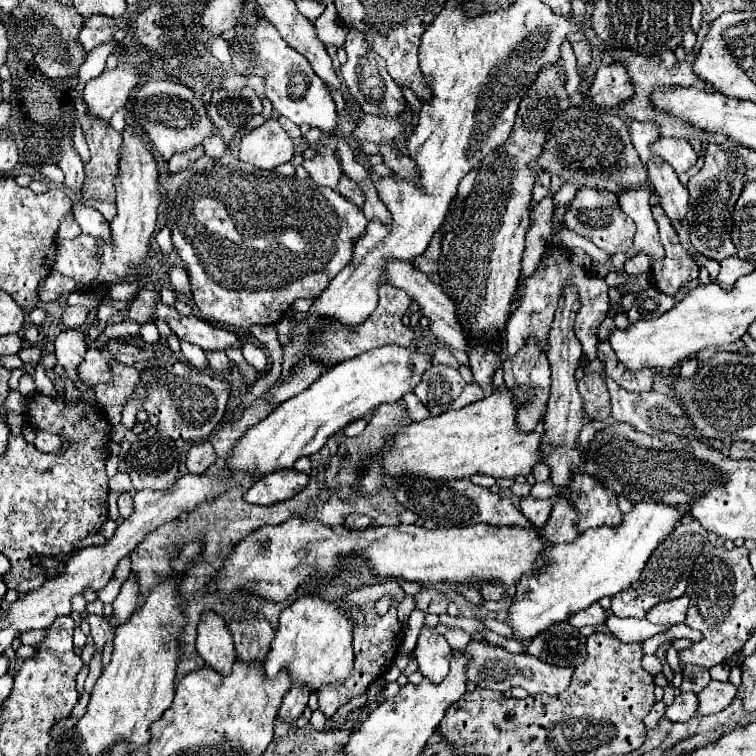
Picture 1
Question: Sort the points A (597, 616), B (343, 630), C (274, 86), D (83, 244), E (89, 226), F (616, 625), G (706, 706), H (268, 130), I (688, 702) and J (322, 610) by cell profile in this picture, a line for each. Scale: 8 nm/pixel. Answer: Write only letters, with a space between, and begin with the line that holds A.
A
B J
C
D
E
F
G
H
I

